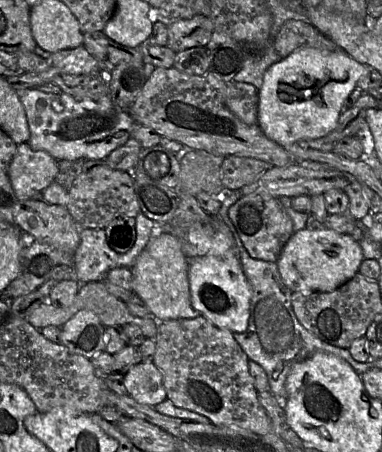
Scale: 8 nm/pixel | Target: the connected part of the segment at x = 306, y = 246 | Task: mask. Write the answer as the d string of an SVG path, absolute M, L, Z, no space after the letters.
M306 229L295 232L277 260L277 266L285 286L292 292L310 294L331 292L352 279L364 260L360 243L349 234L331 229Z

